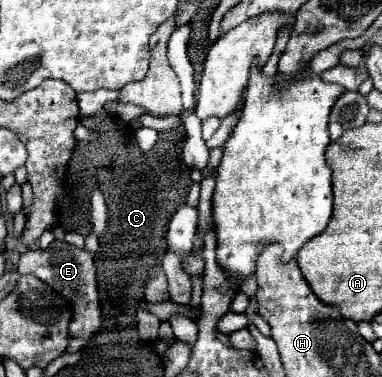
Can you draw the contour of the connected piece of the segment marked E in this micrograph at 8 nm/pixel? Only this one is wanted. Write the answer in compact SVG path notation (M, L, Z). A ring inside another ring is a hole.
M54 241L48 251L26 251L20 257L20 275L34 273L38 279L46 281L54 287L74 311L74 321L70 323L70 337L72 339L90 339L102 327L102 313L100 313L100 299L96 287L96 273L94 273L94 257L86 249L76 249L64 241Z

